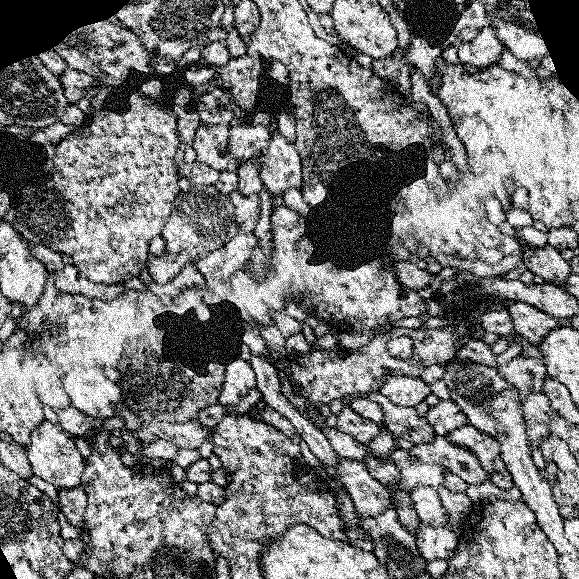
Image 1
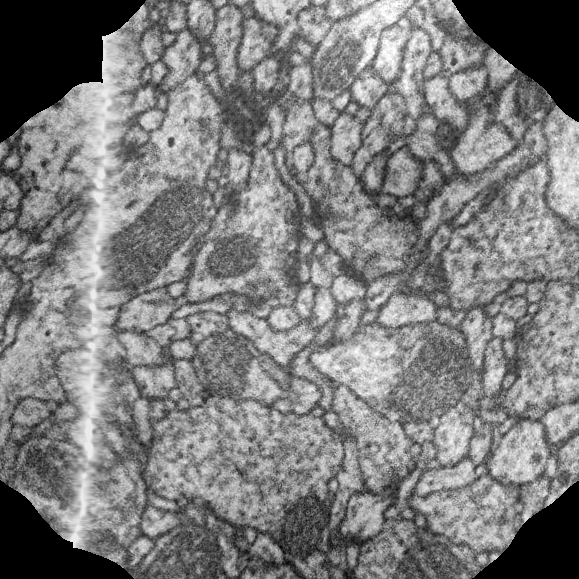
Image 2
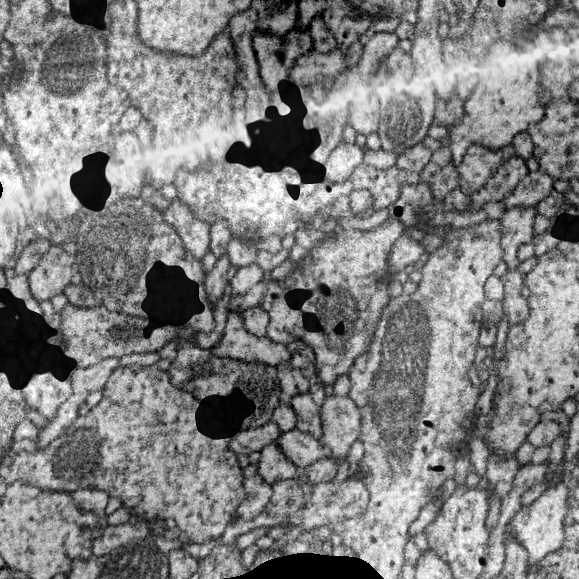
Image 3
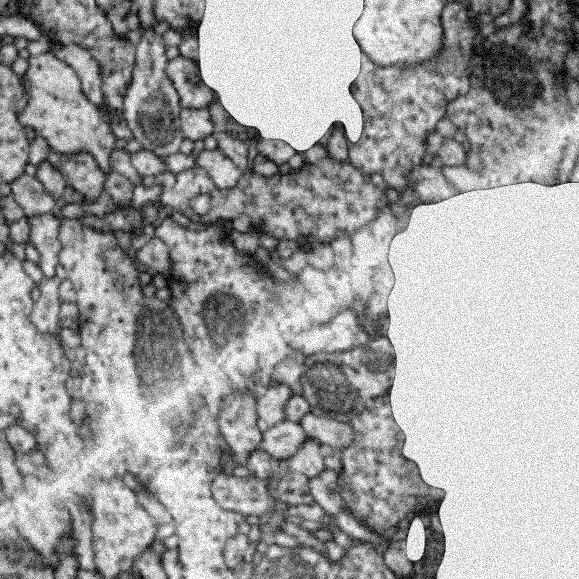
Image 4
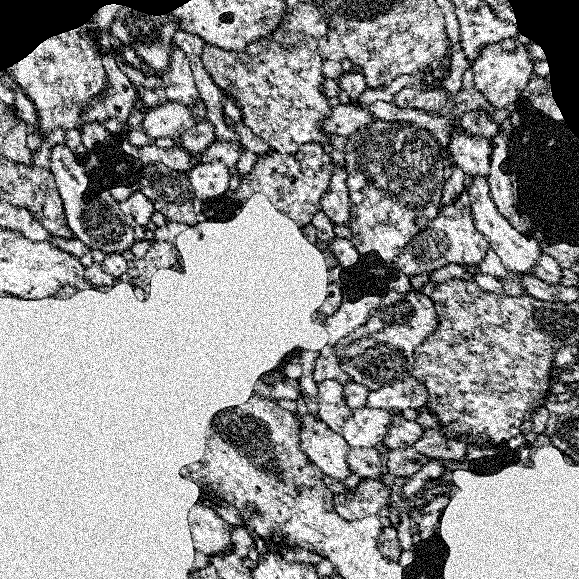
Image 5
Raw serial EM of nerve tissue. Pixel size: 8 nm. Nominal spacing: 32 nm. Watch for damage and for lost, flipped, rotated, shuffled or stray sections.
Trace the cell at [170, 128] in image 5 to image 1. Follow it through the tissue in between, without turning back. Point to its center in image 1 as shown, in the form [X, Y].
[419, 474]

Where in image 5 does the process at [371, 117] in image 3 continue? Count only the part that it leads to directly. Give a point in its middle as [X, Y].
[138, 210]

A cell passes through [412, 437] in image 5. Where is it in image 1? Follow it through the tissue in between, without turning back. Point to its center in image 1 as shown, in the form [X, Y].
[209, 145]

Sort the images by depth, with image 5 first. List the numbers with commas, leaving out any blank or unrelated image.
5, 4, 3, 2, 1

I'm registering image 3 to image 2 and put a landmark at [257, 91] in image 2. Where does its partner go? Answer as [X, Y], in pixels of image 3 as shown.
[441, 195]

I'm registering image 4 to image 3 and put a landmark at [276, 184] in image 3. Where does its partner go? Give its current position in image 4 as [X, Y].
[285, 187]

